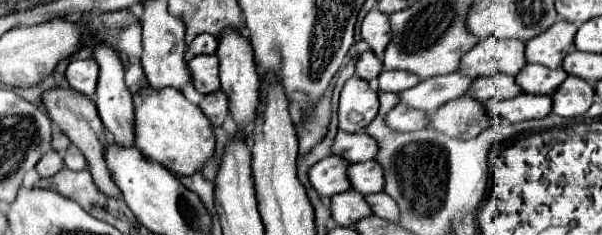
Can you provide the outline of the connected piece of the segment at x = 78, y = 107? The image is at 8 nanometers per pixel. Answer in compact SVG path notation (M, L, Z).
M51 89L43 95L43 107L47 111L47 115L51 117L51 121L55 125L59 125L59 129L73 141L73 145L79 147L79 151L85 155L87 163L89 163L89 171L93 175L93 181L97 185L97 189L113 199L121 199L121 191L117 191L117 185L113 183L113 179L109 179L109 167L105 167L105 143L107 143L107 135L105 135L105 127L97 115L95 103L89 101L85 95L75 93L73 89Z

